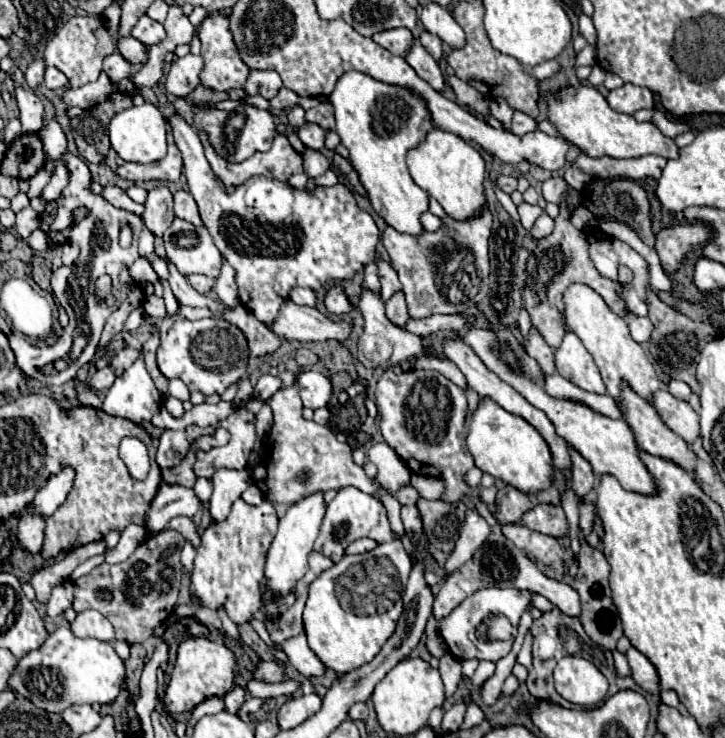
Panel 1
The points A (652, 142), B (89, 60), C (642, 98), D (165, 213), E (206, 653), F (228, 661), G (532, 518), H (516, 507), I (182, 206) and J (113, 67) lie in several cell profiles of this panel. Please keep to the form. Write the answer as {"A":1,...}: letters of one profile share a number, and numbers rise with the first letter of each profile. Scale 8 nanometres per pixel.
{"A":1,"B":2,"C":3,"D":4,"E":5,"F":5,"G":6,"H":7,"I":8,"J":9}

